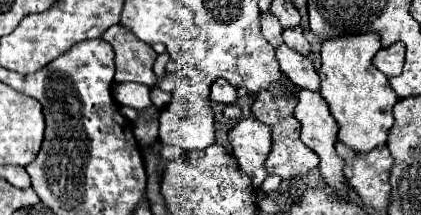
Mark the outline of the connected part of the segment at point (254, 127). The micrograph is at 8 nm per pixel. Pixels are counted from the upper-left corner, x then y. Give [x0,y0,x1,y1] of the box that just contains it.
[230,117,272,187]

